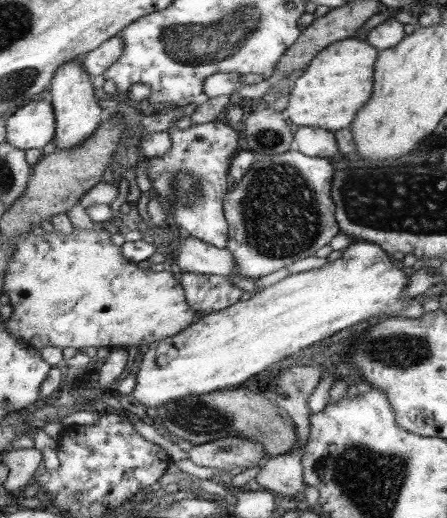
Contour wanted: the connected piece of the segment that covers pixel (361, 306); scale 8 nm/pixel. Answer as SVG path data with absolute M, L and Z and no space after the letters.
M353 240L335 261L328 261L321 268L289 274L283 280L261 288L252 298L239 300L227 309L204 315L203 319L171 338L150 343L137 365L137 382L131 396L153 411L163 411L167 403L185 395L208 394L231 385L241 385L267 369L271 363L305 351L313 343L372 317L418 319L426 311L415 296L405 298L403 293L408 275L380 244Z

